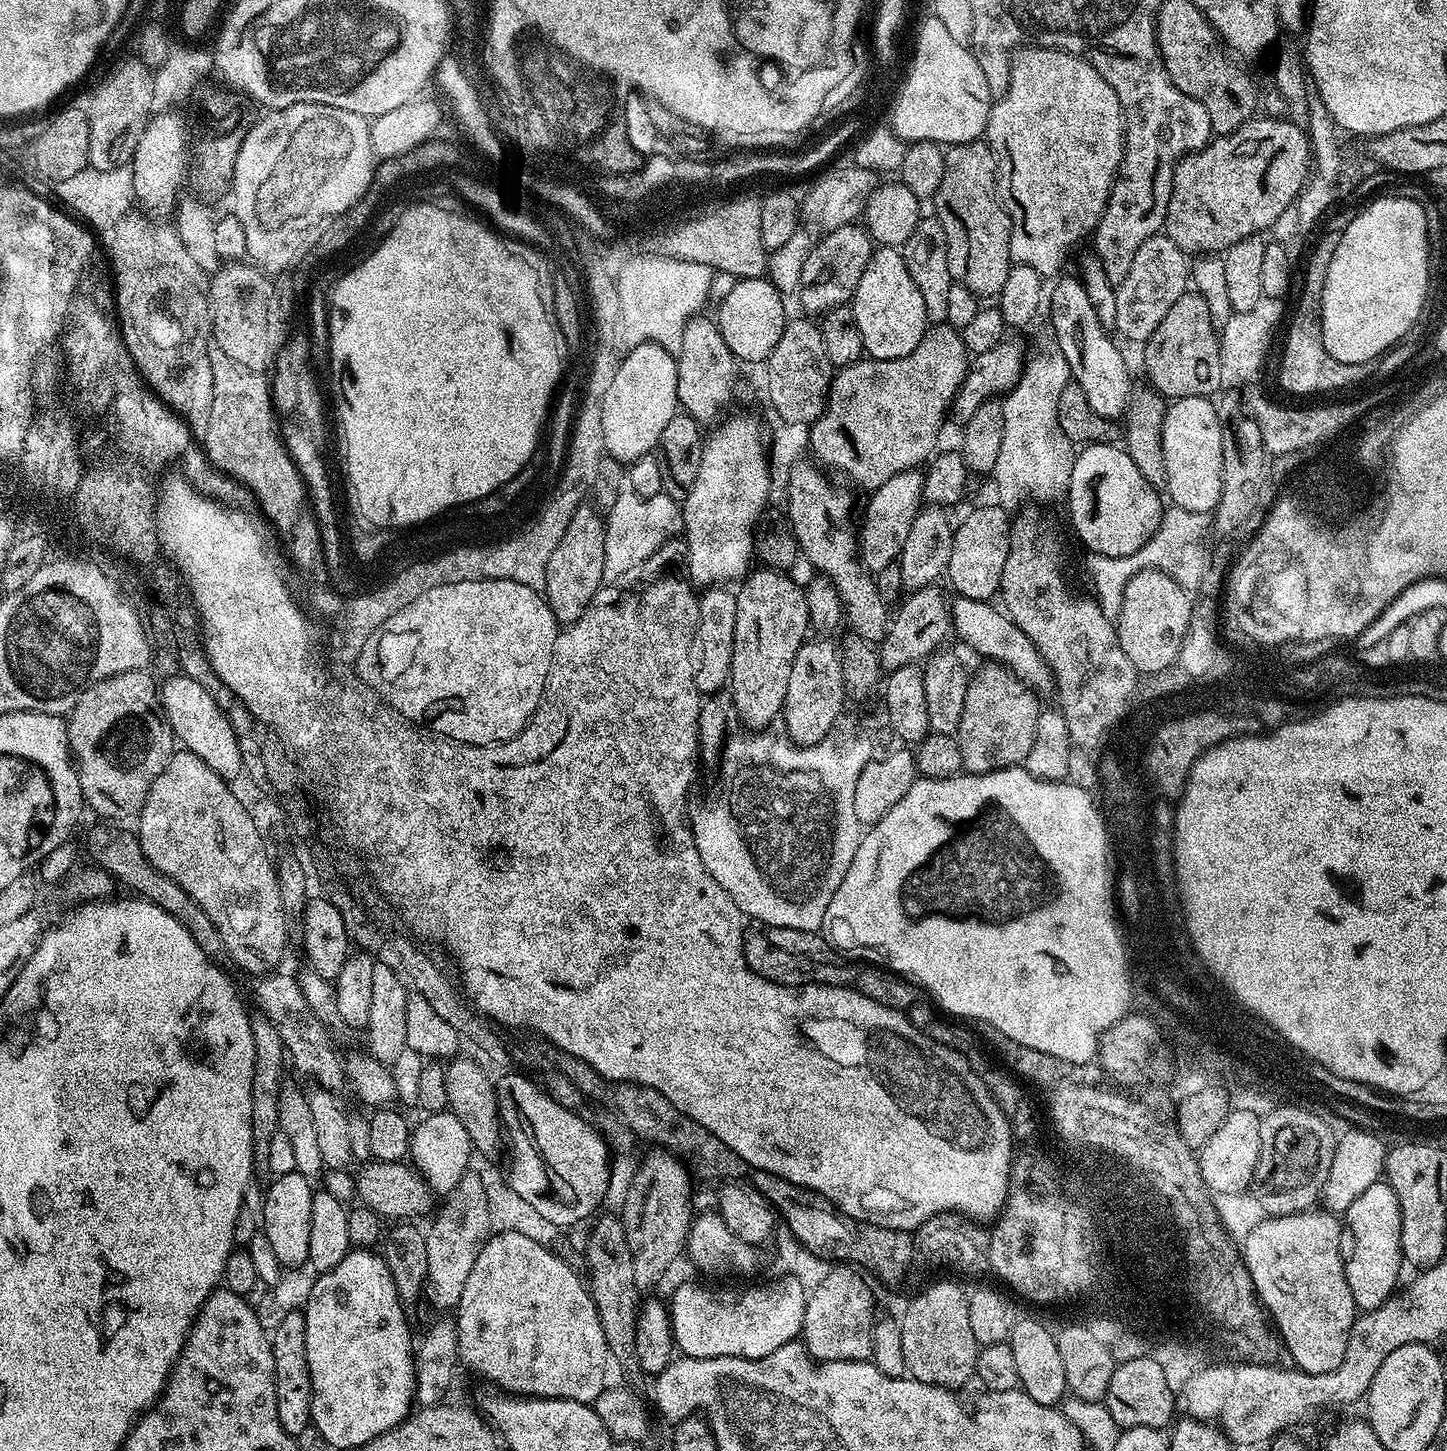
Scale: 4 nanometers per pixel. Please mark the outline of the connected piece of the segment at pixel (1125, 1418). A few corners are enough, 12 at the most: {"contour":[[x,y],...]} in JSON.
{"contour":[[1151,1355],[1122,1360],[1106,1405],[1121,1430],[1167,1429],[1178,1411]]}

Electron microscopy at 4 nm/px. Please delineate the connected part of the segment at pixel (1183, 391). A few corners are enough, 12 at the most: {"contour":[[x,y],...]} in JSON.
{"contour":[[1184,292],[1142,349],[1169,401],[1212,398],[1222,340],[1199,292]]}

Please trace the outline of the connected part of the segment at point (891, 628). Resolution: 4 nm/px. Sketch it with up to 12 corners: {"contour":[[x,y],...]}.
{"contour":[[939,583],[911,589],[878,648],[889,674],[919,665],[953,631]]}

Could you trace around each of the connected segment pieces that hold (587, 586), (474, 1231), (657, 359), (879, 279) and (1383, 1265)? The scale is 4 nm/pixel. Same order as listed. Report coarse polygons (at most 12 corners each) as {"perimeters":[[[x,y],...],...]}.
{"perimeters":[[[584,502],[542,595],[570,625],[602,591],[605,517]],[[468,1170],[426,1228],[426,1300],[455,1309],[488,1241]],[[676,356],[622,362],[602,406],[604,450],[625,466],[677,415]],[[896,246],[875,249],[850,307],[865,353],[910,354],[930,327]],[[1372,1184],[1343,1213],[1340,1253],[1361,1313],[1393,1299],[1400,1203]]]}

